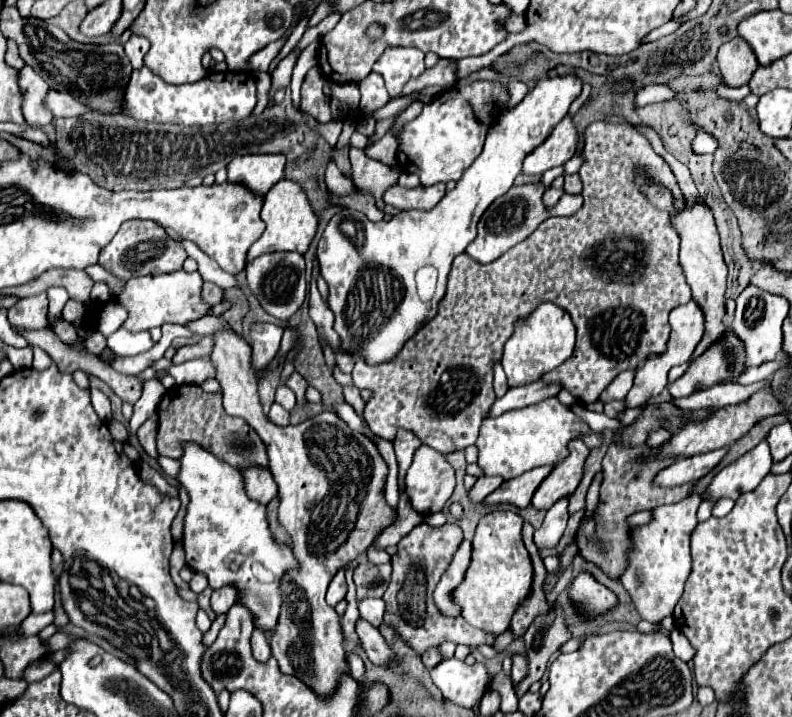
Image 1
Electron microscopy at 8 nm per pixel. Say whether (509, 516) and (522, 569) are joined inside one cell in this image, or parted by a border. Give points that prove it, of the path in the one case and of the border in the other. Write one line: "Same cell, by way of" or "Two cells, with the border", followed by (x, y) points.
Same cell, by way of (511, 543)

